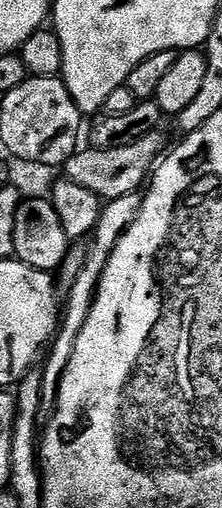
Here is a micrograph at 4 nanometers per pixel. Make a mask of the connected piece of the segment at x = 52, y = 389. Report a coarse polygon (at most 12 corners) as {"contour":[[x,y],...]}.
{"contour":[[138,193],[101,209],[41,370],[52,413],[107,260],[141,211]]}

